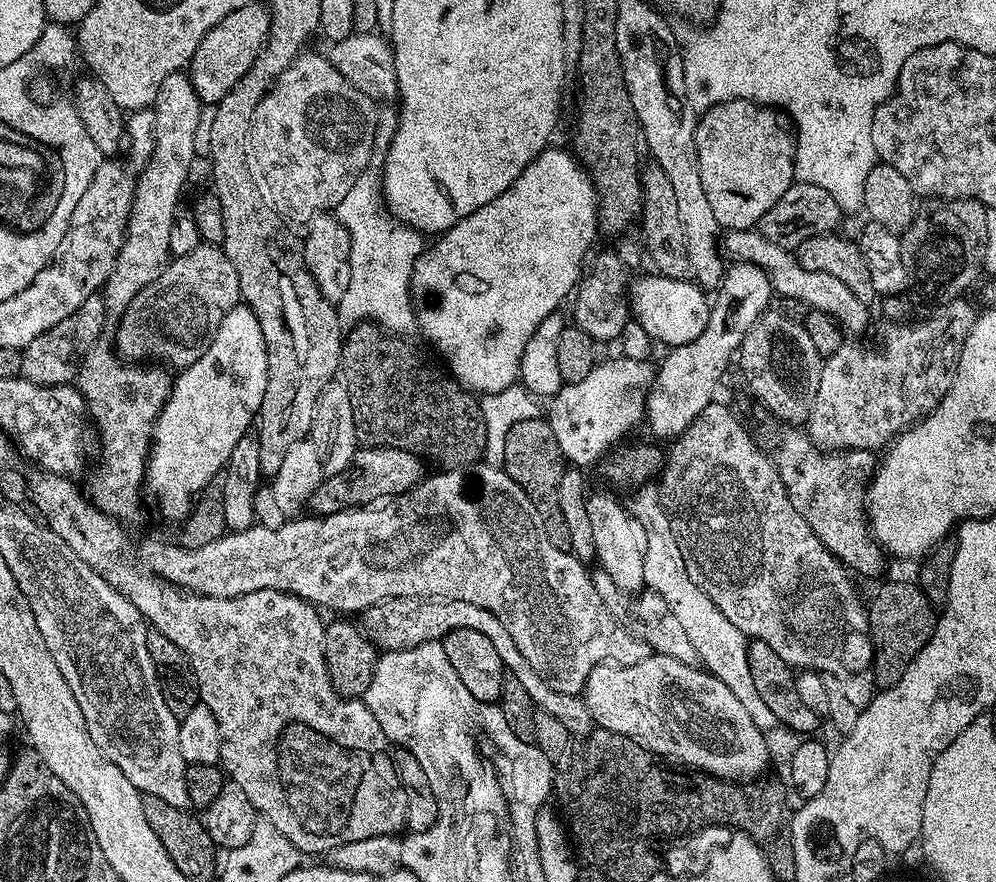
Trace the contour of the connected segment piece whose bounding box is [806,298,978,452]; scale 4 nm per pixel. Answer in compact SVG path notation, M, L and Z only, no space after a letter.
M961 298L950 302L946 306L935 309L925 320L917 319L915 322L907 324L892 324L884 332L884 337L880 340L877 348L871 348L868 344L852 344L845 342L841 348L834 350L820 366L820 377L818 378L818 394L814 394L814 406L810 410L810 418L806 425L808 437L814 441L822 450L866 450L867 452L876 452L877 450L887 449L888 445L896 439L902 432L908 431L913 424L921 421L924 417L929 416L942 402L942 398L952 389L952 383L956 381L956 367L962 354L962 346L966 346L966 338L974 326L978 315L978 308L968 301L968 298Z

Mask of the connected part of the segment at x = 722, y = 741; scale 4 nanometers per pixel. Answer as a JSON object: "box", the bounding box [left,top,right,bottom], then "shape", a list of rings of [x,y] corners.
{"box":[582,654,768,782],"shape":[[[650,654],[642,662],[617,666],[611,662],[590,670],[582,699],[592,715],[596,728],[622,734],[668,762],[689,770],[707,772],[721,780],[751,782],[768,764],[768,740],[765,733],[746,714],[746,706],[734,698],[730,686],[700,666],[683,664],[669,656]]]}

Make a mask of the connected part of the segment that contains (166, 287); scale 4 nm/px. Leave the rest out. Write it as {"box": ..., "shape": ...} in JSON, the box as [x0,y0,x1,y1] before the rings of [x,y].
{"box":[115,242,241,369],"shape":[[[202,242],[190,254],[175,257],[169,262],[166,270],[162,270],[162,274],[158,274],[154,282],[141,288],[131,304],[123,309],[119,317],[120,325],[116,328],[115,351],[128,362],[140,362],[143,361],[140,360],[143,356],[149,356],[152,359],[149,361],[159,362],[169,369],[189,368],[191,364],[198,362],[198,358],[202,358],[202,354],[210,346],[212,336],[218,330],[218,326],[222,326],[222,318],[226,318],[229,310],[239,303],[241,298],[238,274],[230,258],[226,258],[223,247]]]}

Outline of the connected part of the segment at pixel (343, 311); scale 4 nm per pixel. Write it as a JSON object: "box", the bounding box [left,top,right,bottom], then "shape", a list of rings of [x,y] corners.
{"box":[334,158,426,337],"shape":[[[374,158],[366,170],[362,170],[356,184],[350,186],[346,198],[336,204],[334,215],[348,232],[350,282],[346,286],[346,294],[342,294],[338,302],[341,325],[371,322],[380,325],[386,332],[411,337],[411,332],[417,331],[414,304],[412,308],[412,275],[416,259],[426,250],[426,240],[416,229],[386,211],[379,159]]]}

